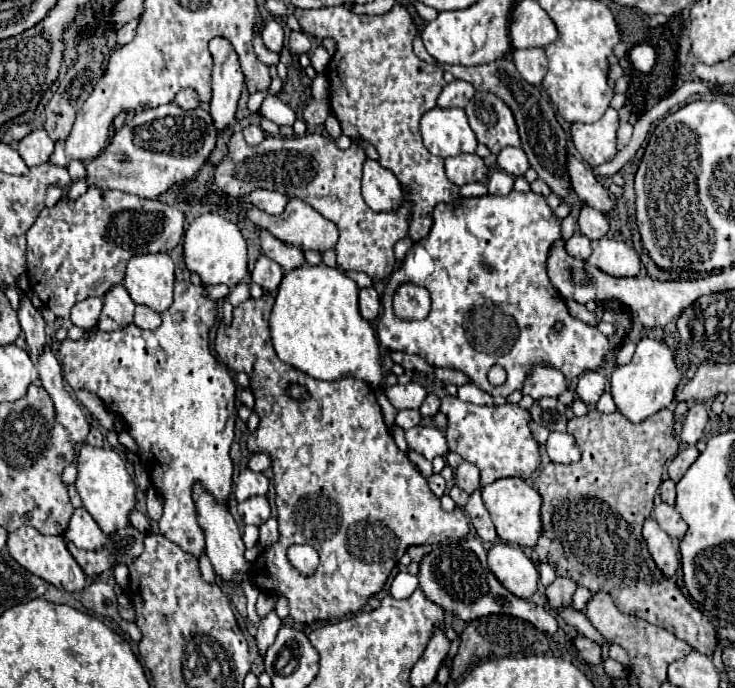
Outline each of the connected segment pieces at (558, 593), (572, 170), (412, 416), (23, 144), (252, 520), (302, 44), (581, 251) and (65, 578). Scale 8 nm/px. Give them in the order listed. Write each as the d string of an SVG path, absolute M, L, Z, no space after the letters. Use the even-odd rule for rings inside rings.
M557 577L557 579L547 587L547 599L549 599L551 607L553 607L553 609L569 607L575 589L577 589L575 581L571 581L571 579L567 579L567 577Z
M571 153L567 155L567 175L571 177L571 189L583 203L603 213L615 213L615 199L609 195L607 187L601 185L587 165Z
M403 409L403 411L397 413L397 419L395 419L395 423L397 423L401 429L411 429L411 427L419 425L419 421L421 421L419 409Z
M39 127L19 141L17 151L29 167L35 167L49 159L49 155L53 153L53 141L47 135L47 131L43 127Z
M251 497L243 503L239 503L239 515L243 517L243 521L247 525L259 527L261 523L265 523L271 517L271 507L269 507L267 497Z
M291 31L291 35L289 35L289 47L291 47L291 53L295 53L295 55L309 53L311 39L303 31Z
M575 231L573 237L567 241L565 249L567 249L567 253L569 253L571 257L589 259L589 255L591 255L591 241L589 241L581 231Z
M23 525L23 527L19 527L19 529L9 533L7 549L9 549L11 557L21 567L25 567L29 573L35 573L37 577L45 579L47 583L51 583L51 585L55 585L59 589L65 589L65 591L71 591L71 593L79 593L87 585L87 577L85 577L83 569L77 565L77 561L71 557L63 535L43 535L35 527Z

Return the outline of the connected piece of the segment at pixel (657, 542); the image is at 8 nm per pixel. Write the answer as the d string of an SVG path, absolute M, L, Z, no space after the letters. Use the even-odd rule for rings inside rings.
M653 517L645 519L643 537L645 537L649 553L651 553L653 561L657 563L657 567L661 569L661 573L665 577L673 577L679 567L679 557L677 557L677 549L673 547L671 537L657 525L657 521Z

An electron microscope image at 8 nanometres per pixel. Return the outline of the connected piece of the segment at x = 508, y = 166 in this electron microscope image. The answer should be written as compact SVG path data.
M503 147L499 153L497 153L497 165L513 175L513 177L523 177L525 171L529 169L529 161L527 161L527 155L523 153L523 149L519 147Z

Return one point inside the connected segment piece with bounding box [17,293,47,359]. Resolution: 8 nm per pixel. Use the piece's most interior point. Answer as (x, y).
(31, 320)

